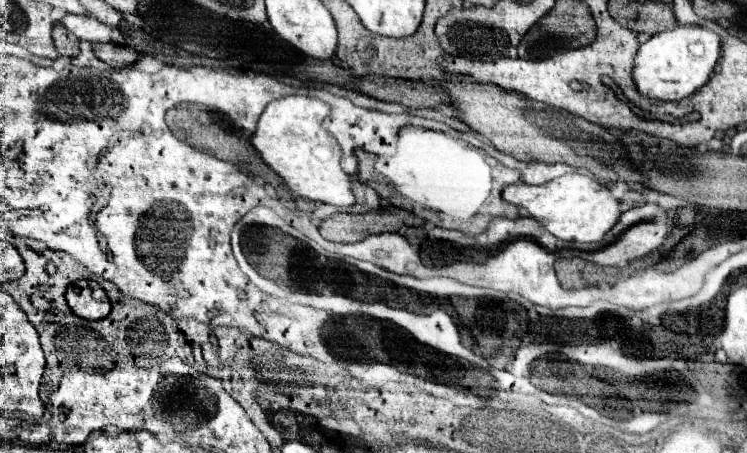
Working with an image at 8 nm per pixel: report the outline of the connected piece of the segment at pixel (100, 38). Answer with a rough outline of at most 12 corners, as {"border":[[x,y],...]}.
{"border":[[66,15],[62,25],[78,39],[112,43],[112,27],[88,15]]}

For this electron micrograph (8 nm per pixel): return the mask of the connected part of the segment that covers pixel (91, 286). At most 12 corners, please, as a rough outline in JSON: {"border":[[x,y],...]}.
{"border":[[80,279],[66,289],[70,309],[88,321],[110,313],[102,285]]}

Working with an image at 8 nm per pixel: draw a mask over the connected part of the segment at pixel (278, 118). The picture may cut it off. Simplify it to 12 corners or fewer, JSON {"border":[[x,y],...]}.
{"border":[[266,105],[252,145],[294,197],[352,207],[330,105]]}

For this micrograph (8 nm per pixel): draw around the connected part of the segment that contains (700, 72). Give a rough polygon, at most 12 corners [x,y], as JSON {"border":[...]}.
{"border":[[680,25],[640,45],[634,83],[680,101],[710,79],[720,37]]}

